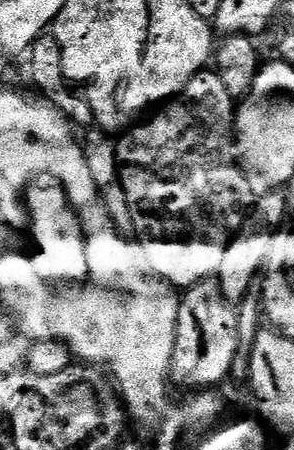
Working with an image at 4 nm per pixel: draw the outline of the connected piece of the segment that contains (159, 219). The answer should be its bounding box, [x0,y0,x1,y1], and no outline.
[117,71,253,291]

